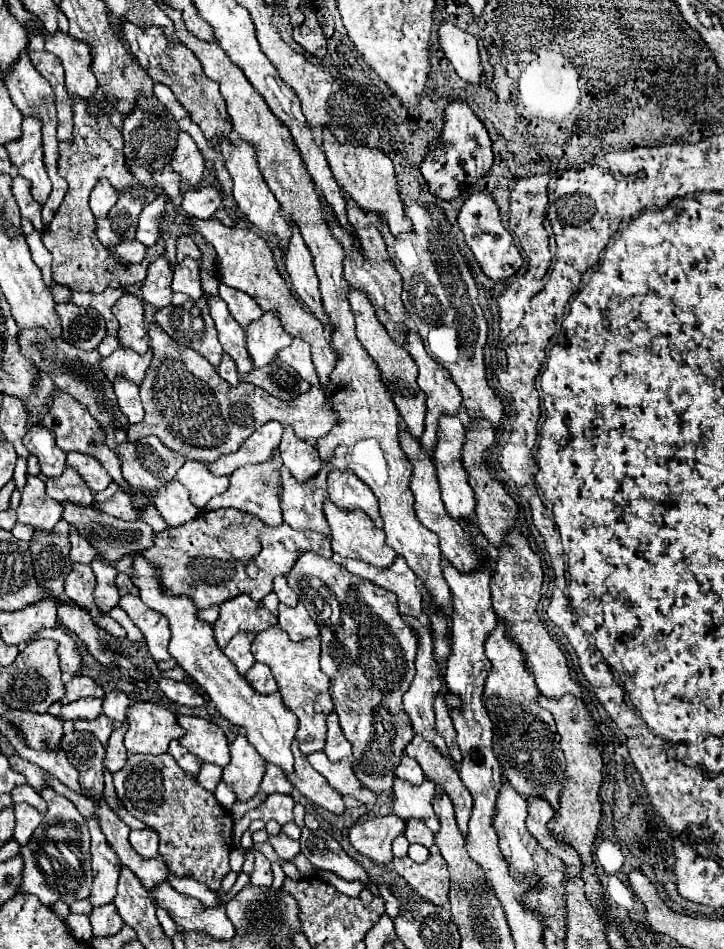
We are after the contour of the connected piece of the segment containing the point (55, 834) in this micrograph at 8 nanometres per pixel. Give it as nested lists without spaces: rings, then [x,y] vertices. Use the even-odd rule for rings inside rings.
[[[46,785],[40,795],[48,803],[48,813],[44,815],[40,827],[32,835],[20,853],[24,857],[22,889],[36,895],[46,907],[56,901],[74,903],[78,899],[88,899],[92,889],[92,867],[90,867],[90,837],[86,835],[84,817],[66,797],[58,795],[50,785]]]

